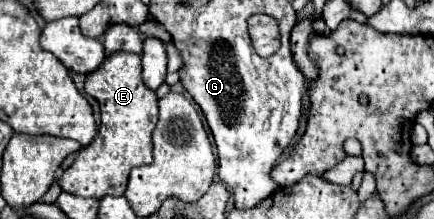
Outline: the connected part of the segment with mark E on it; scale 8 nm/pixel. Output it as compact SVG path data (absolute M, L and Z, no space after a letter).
M125 51L105 57L103 65L87 75L85 91L101 105L101 127L89 147L77 151L73 165L59 177L59 185L63 191L81 197L101 199L105 195L123 195L129 171L153 159L151 131L159 119L159 97L141 81L141 55Z

